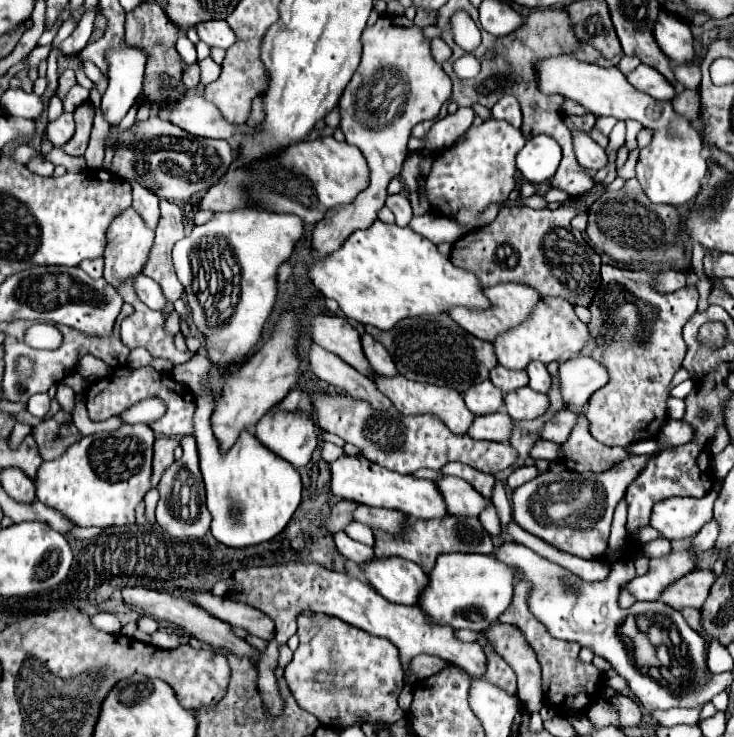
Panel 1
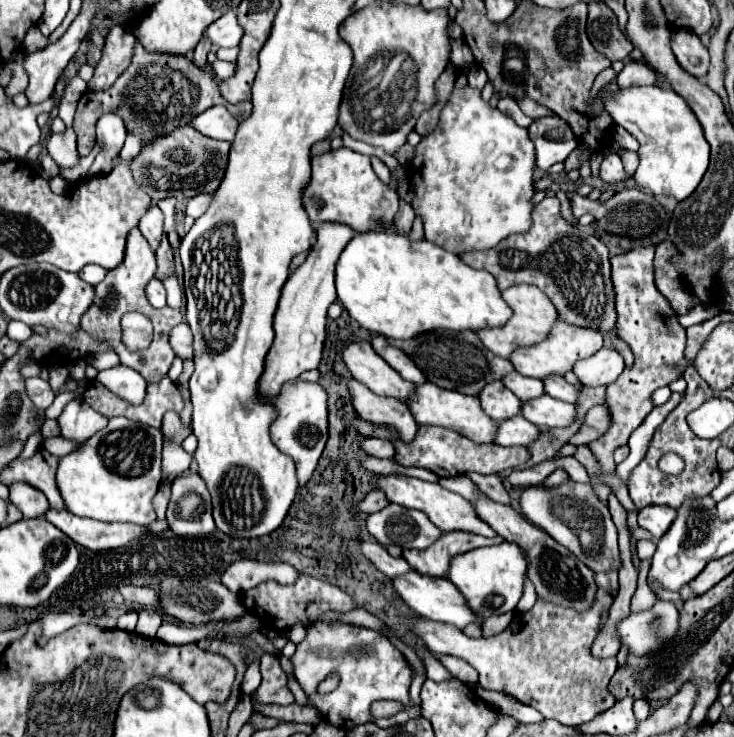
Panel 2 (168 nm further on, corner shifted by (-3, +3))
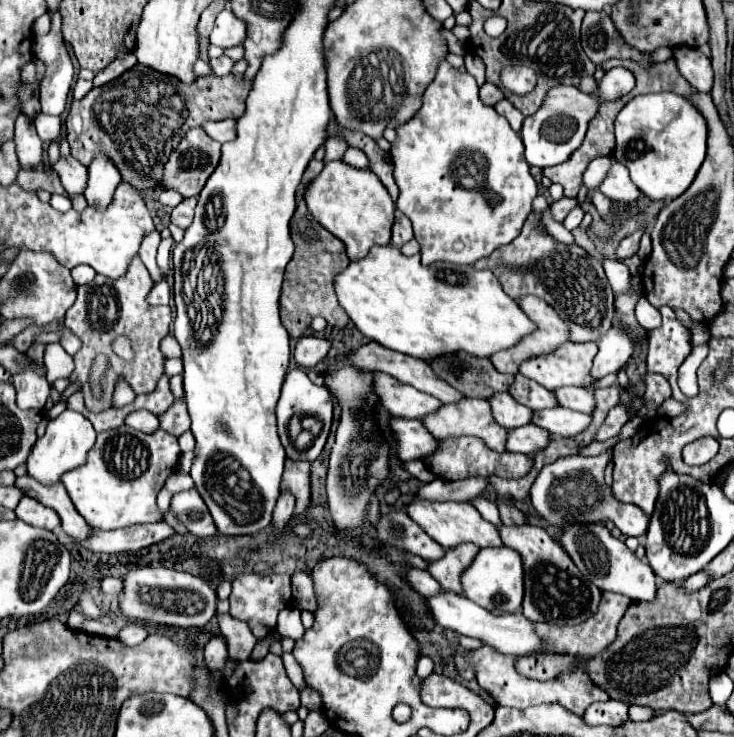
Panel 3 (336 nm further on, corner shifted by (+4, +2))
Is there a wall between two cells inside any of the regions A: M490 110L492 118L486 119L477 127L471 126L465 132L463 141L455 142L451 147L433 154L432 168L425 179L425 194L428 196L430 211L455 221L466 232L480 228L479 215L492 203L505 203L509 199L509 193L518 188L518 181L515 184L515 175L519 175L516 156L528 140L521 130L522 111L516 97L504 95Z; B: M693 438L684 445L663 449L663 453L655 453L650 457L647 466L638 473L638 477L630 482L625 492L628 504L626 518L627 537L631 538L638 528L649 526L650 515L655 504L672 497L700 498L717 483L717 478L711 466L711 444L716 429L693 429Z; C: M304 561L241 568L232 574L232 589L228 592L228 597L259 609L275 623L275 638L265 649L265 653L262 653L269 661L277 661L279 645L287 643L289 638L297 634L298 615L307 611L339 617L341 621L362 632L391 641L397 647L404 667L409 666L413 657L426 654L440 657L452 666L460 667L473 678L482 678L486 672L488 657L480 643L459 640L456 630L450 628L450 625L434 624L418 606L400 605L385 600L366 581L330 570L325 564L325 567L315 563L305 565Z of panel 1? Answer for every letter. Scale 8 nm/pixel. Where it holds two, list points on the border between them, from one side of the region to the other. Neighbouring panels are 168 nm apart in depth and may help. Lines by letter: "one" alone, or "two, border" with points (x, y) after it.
A: two, border (492, 118), (506, 120), (520, 129)
B: one
C: one

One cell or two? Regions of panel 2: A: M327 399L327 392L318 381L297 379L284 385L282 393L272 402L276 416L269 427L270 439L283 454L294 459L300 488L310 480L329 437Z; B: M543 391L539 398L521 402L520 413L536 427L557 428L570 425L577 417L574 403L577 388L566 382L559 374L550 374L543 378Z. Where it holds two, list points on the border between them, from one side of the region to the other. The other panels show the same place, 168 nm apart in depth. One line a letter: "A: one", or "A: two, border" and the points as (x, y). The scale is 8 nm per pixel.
A: one
B: two, border (545, 393), (559, 399), (573, 403)

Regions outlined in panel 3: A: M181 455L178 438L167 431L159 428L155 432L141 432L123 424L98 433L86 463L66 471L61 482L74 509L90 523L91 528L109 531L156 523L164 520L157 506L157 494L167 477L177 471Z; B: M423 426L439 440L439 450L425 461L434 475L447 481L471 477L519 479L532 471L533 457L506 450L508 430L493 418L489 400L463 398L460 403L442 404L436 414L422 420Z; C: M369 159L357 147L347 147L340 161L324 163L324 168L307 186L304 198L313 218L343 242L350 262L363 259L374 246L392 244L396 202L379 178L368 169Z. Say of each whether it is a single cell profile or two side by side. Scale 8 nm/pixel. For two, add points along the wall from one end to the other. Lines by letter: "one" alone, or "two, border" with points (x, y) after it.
A: one
B: two, border (439, 440), (472, 435), (480, 438), (494, 450), (499, 452), (506, 450)
C: two, border (339, 161), (356, 168), (367, 168)

